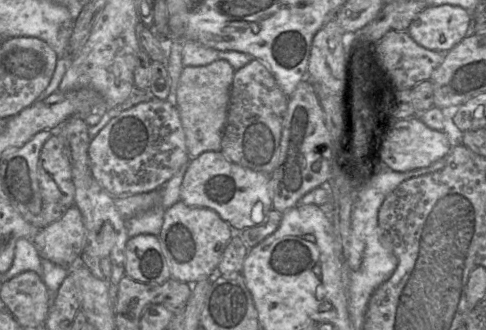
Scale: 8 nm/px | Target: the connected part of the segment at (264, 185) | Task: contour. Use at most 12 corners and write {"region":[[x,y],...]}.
{"region":[[221,151],[188,163],[180,200],[242,231],[256,202],[268,216],[270,175]]}

